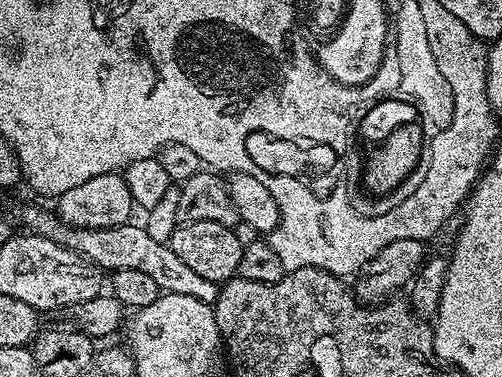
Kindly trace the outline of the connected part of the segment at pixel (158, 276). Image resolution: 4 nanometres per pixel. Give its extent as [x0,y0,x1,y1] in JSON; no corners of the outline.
[20,206,218,304]

